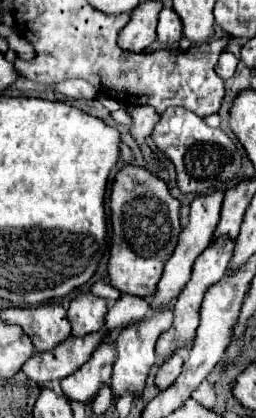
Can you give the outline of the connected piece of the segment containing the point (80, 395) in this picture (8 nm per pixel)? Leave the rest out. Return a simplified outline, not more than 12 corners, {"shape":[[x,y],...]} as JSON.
{"shape":[[112,334],[72,378],[60,380],[70,400],[90,400],[112,376]]}

